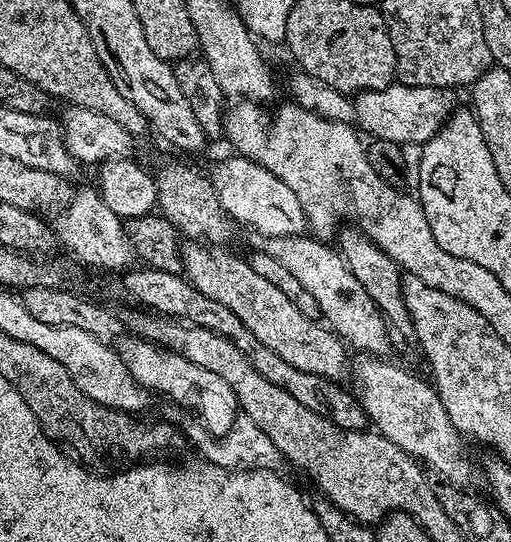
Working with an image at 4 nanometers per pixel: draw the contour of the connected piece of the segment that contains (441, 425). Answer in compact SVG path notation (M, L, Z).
M359 352L350 365L351 378L354 377L358 387L356 395L368 415L369 424L398 445L398 449L423 464L433 476L438 475L436 477L443 482L459 489L471 488L472 463L464 448L465 440L450 421L450 413L446 413L435 386L427 378L424 380L388 361Z

